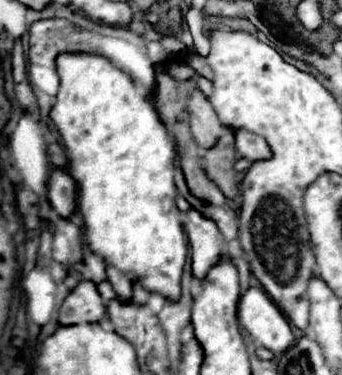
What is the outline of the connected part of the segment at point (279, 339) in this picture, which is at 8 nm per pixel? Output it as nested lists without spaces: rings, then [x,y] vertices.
[[[251,287],[241,297],[237,317],[239,325],[251,335],[251,339],[273,353],[283,353],[295,343],[289,321],[263,289]]]

